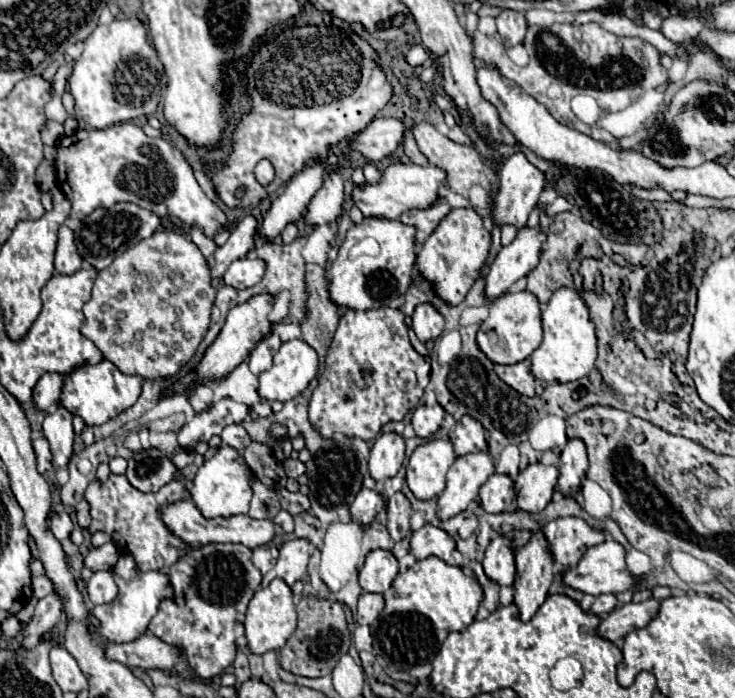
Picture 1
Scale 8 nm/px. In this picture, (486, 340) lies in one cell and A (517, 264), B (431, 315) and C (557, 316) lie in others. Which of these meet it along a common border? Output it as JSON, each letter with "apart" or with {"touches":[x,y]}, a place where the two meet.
{"A":{"touches":[497,297]},"B":"apart","C":{"touches":[542,331]}}

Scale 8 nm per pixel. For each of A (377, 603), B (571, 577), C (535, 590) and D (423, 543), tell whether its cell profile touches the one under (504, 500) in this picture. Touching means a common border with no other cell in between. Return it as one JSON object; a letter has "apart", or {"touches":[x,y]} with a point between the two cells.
{"A":"apart","B":"apart","C":"apart","D":"apart"}

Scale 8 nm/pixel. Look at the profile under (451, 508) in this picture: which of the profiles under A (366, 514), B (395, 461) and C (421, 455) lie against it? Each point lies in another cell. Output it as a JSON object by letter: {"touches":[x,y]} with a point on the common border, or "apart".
{"A":"apart","B":"apart","C":{"touches":[445,479]}}

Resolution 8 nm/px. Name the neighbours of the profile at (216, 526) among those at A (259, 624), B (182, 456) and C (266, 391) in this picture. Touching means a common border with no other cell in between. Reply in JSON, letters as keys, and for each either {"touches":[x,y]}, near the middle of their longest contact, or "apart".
{"A":"apart","B":"apart","C":"apart"}

